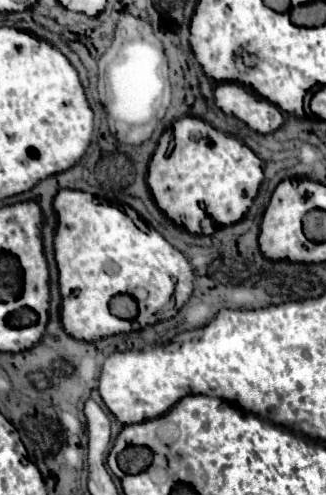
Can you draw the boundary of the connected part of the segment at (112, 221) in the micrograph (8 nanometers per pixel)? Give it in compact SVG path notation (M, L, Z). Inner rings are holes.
M63 189L55 197L55 211L59 217L59 227L55 235L55 259L59 265L59 289L61 289L61 323L69 335L81 341L97 341L115 333L127 333L141 329L145 325L171 319L179 313L183 303L193 293L193 267L189 259L175 249L161 233L147 227L141 215L129 207L129 215L91 193ZM117 293L133 295L139 301L139 317L135 321L117 319L109 311L109 301Z

